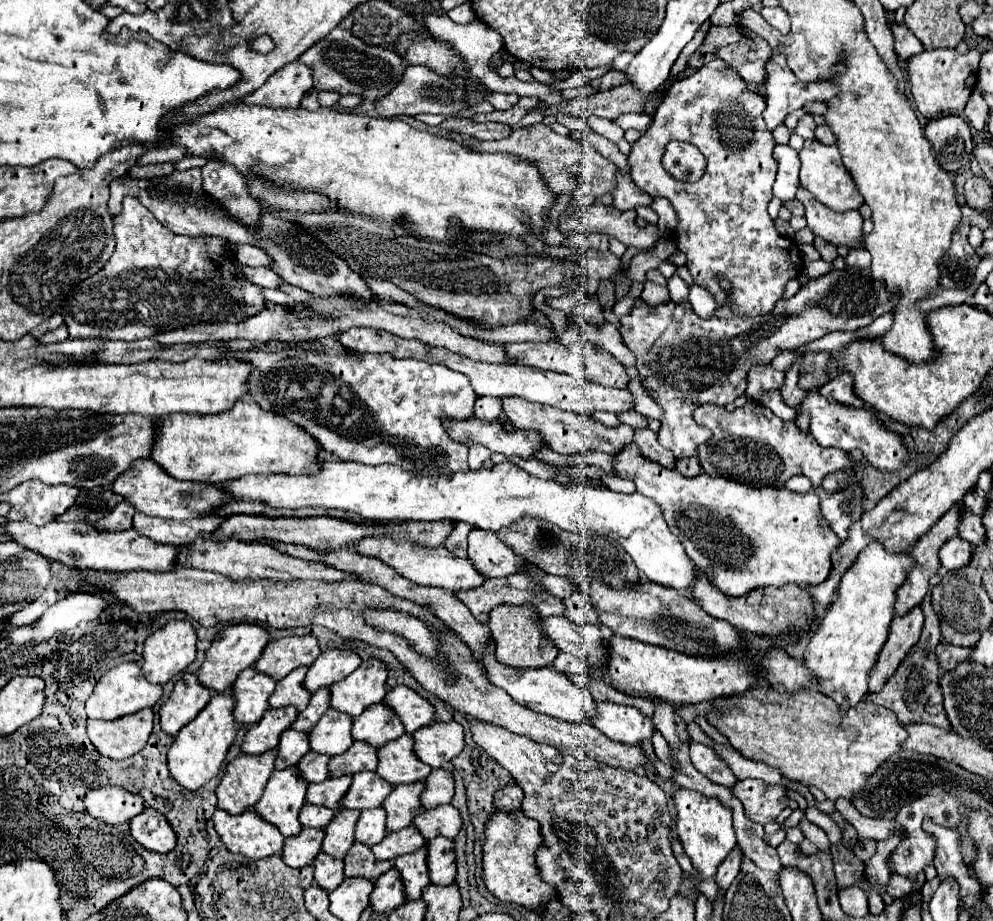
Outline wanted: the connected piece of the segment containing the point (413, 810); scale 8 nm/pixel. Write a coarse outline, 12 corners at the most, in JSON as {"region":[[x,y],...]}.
{"region":[[424,782],[400,784],[384,800],[386,828],[402,830],[424,806]]}

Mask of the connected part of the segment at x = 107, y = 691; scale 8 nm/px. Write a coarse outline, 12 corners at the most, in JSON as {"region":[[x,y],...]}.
{"region":[[136,662],[108,670],[86,700],[88,718],[116,720],[154,706],[162,686]]}

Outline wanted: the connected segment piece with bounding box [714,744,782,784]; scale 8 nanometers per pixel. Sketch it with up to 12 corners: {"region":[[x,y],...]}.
{"region":[[730,746],[714,750],[730,766],[738,780],[760,778],[782,784],[778,770],[744,758]]}

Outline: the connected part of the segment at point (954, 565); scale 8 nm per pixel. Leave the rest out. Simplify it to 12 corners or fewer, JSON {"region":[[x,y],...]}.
{"region":[[960,536],[940,552],[946,570],[968,566],[972,544]]}

